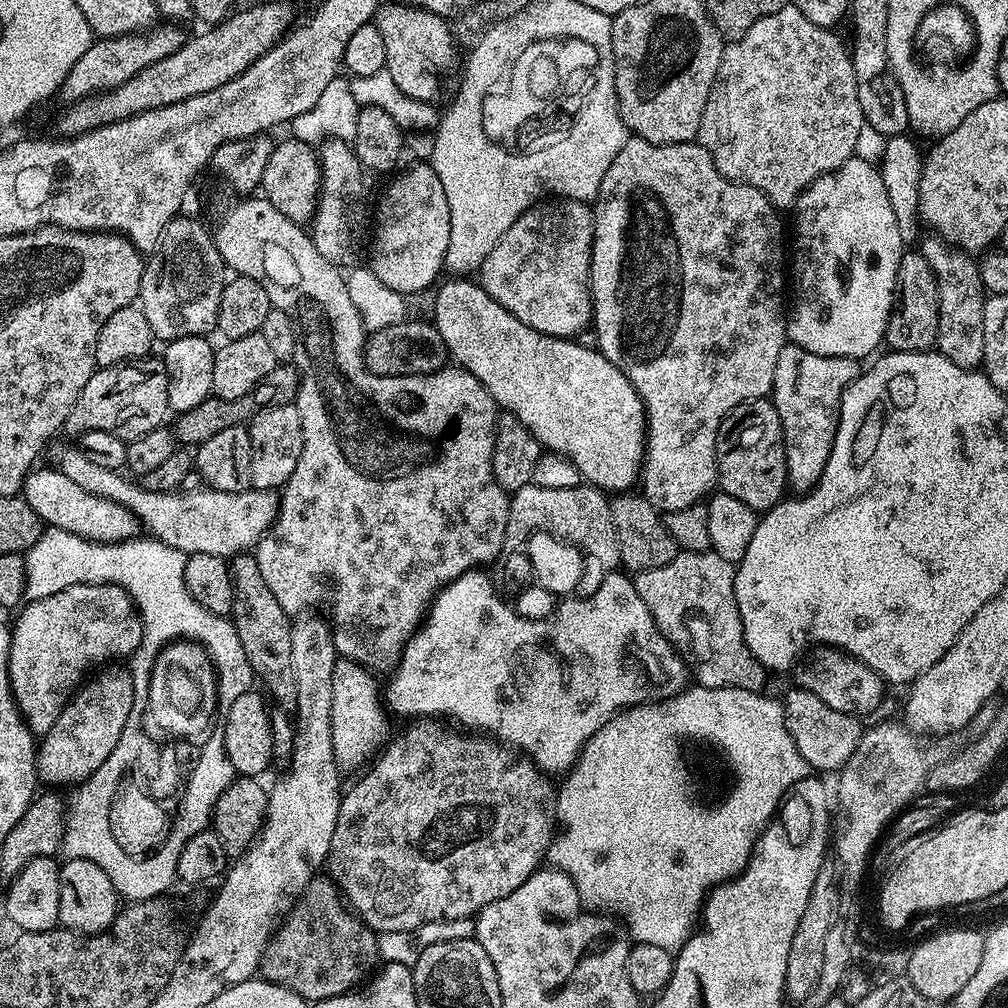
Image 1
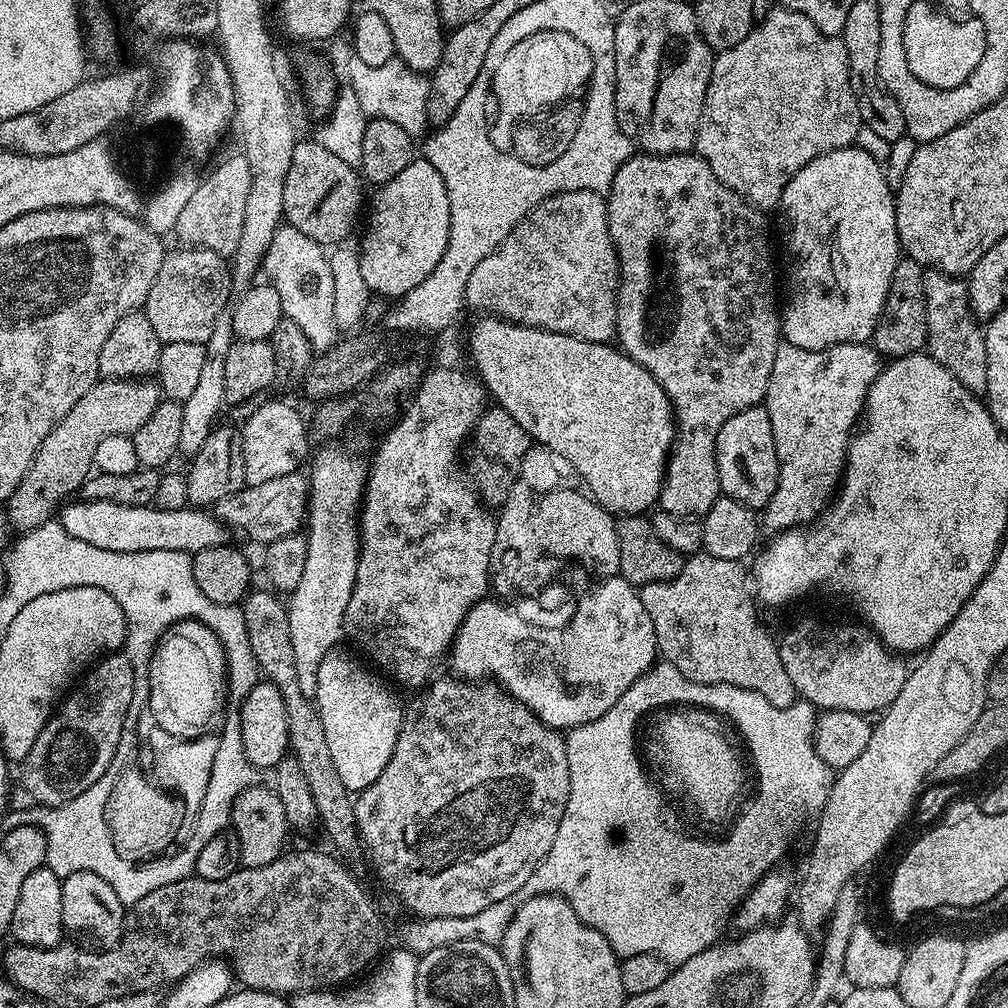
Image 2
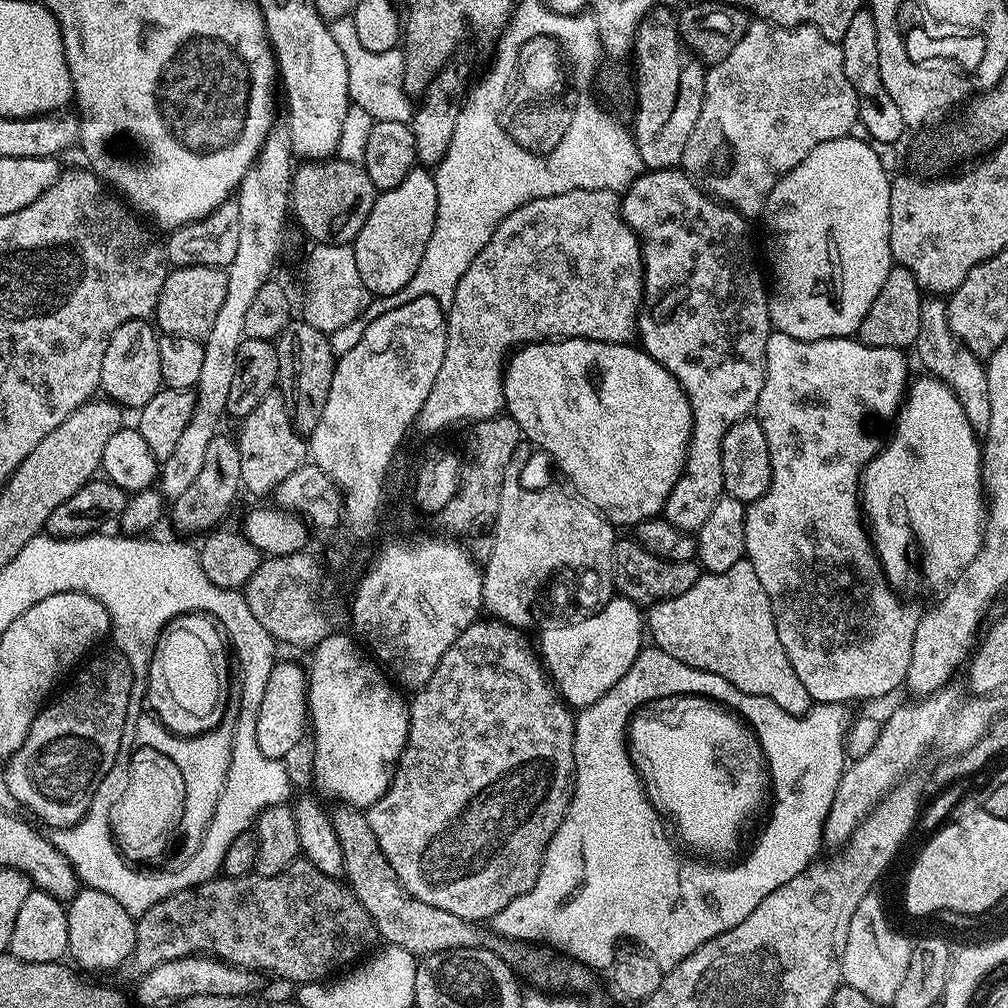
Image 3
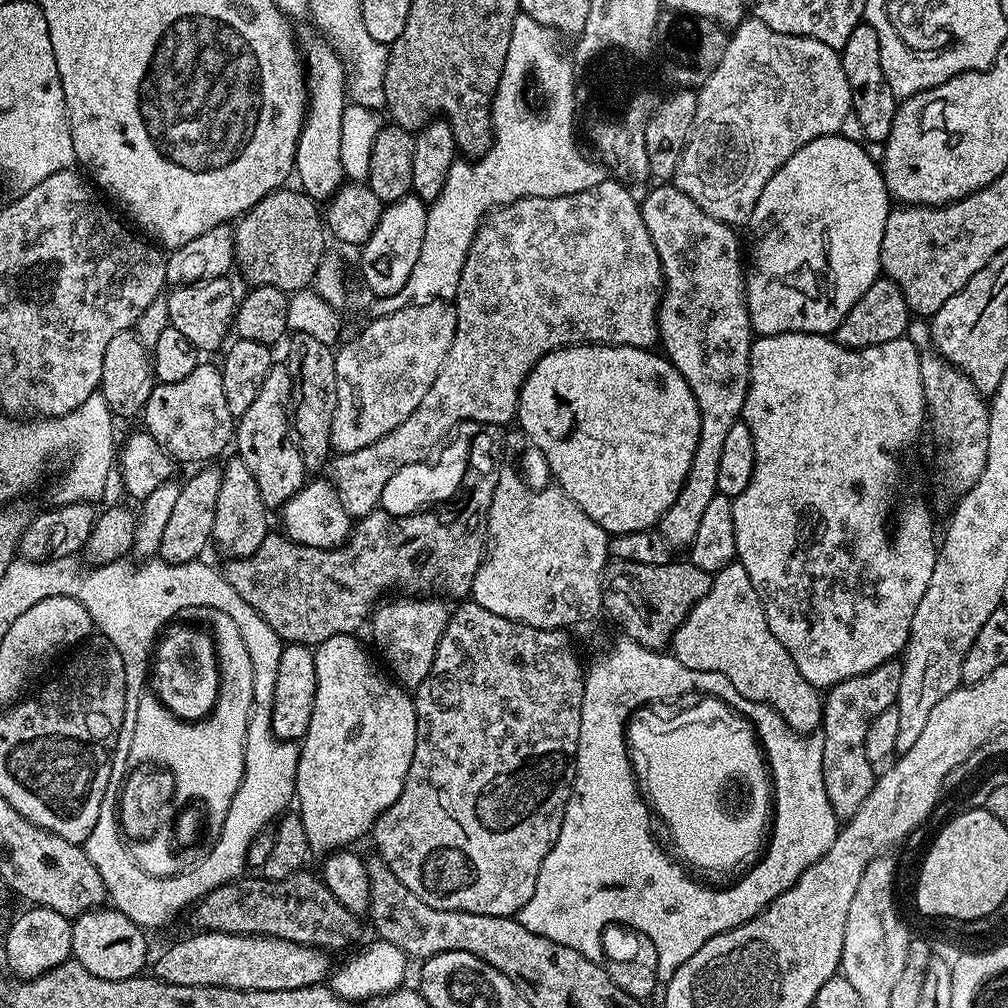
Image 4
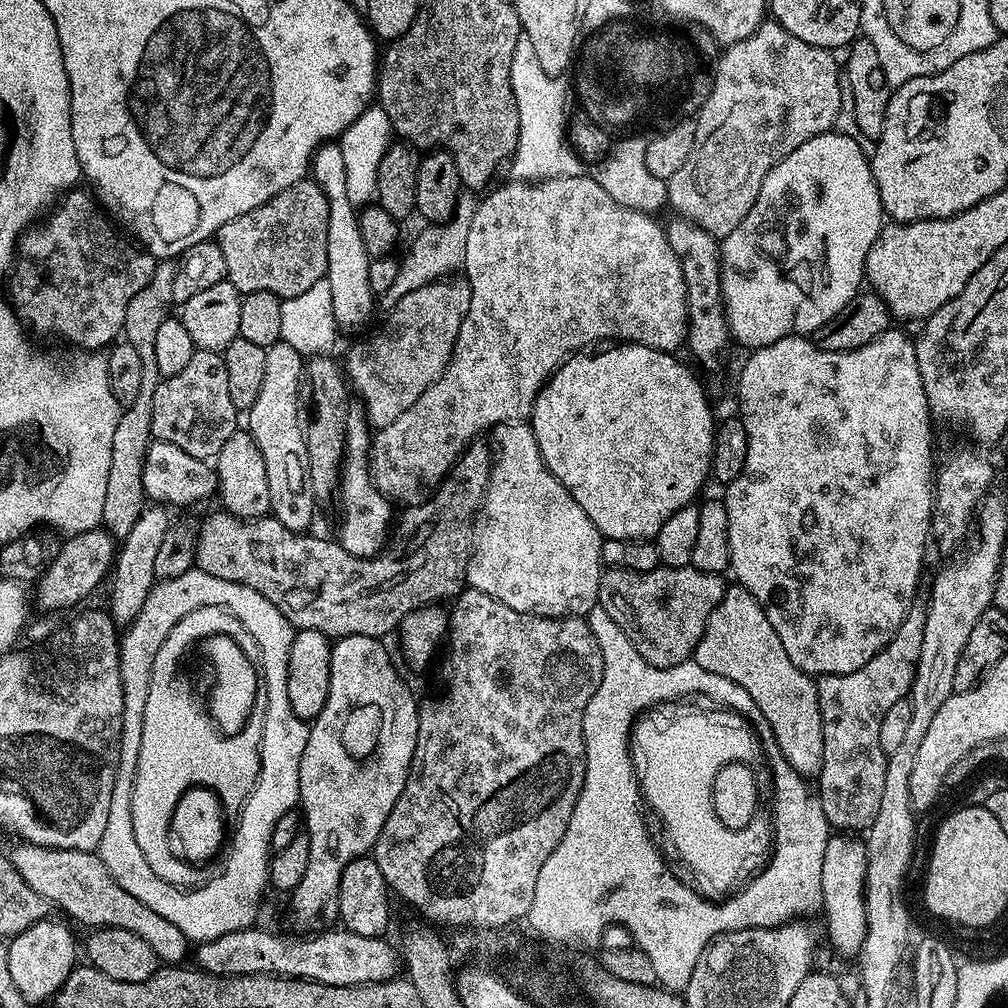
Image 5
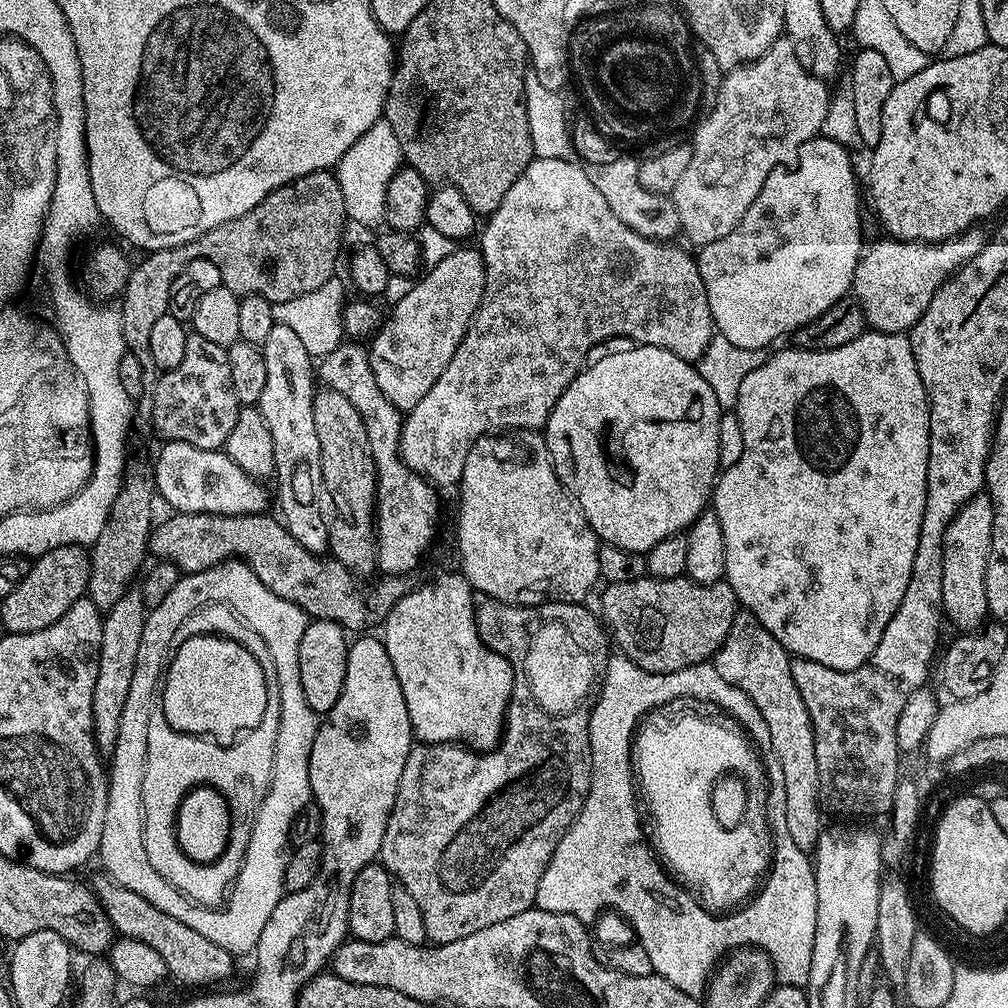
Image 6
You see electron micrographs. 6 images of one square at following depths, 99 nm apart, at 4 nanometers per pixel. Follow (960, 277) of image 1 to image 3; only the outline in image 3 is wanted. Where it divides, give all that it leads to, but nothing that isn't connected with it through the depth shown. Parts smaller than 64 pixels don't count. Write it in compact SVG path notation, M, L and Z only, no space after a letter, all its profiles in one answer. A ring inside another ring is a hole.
M931 294L921 299L922 314L918 318L918 338L914 353L920 359L925 373L935 376L950 388L954 398L962 402L962 410L970 420L970 426L978 434L987 433L990 426L990 382L985 361L970 351L950 330L948 306L941 297Z

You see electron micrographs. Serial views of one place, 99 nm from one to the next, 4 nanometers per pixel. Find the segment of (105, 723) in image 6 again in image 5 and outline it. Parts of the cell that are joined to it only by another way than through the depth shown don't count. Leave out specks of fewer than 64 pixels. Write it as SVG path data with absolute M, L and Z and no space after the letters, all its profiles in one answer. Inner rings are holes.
M148 506L138 522L134 522L130 534L122 537L122 543L119 545L114 561L114 567L110 573L110 584L112 580L112 597L109 598L107 607L110 609L110 615L117 625L127 626L136 619L152 585L157 583L154 574L154 561L158 554L158 545L162 543L162 538L166 538L166 530L170 523L168 517L169 509L164 506Z

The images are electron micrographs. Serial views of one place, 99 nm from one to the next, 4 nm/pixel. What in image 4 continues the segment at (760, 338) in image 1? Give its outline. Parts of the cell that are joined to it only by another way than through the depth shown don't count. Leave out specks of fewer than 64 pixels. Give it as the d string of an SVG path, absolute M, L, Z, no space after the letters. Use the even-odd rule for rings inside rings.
M660 182L645 194L639 201L642 222L646 222L646 230L650 230L650 238L654 238L654 248L658 250L658 258L664 275L664 295L660 298L659 347L663 355L686 378L700 411L700 437L698 450L694 452L694 462L690 464L690 474L682 490L678 490L678 498L674 498L674 506L662 514L658 525L662 538L670 542L673 550L691 549L694 537L698 535L698 525L706 510L710 498L718 493L718 462L722 459L722 446L726 442L726 433L741 419L748 383L750 382L750 346L754 339L748 303L744 297L744 281L746 268L742 263L742 240L736 237L737 229L726 222L718 222L718 218L710 218L694 198L676 187L672 182Z

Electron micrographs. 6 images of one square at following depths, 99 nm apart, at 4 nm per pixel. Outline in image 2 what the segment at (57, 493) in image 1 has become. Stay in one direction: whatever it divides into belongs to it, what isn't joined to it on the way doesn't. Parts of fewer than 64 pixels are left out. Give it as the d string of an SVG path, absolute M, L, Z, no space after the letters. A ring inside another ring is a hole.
M73 499L65 503L58 512L58 523L74 538L82 538L90 546L98 546L98 550L114 550L115 552L145 552L146 550L178 550L191 553L202 548L217 548L228 544L230 530L211 511L200 506L185 506L166 510L155 506L122 506L118 502L105 500Z

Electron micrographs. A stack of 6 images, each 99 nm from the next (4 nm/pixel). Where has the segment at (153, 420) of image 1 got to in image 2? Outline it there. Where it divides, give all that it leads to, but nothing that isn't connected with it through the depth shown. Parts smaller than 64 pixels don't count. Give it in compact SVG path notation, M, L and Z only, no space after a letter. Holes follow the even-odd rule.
M148 378L135 380L97 379L96 384L46 434L46 442L36 451L30 470L18 482L12 497L6 501L8 523L17 533L33 532L38 526L49 523L57 515L58 509L69 498L75 497L83 489L85 480L93 471L94 450L102 438L110 434L131 434L154 414L160 404L162 393L155 383ZM152 383L152 384L151 384ZM76 492L76 493L75 493ZM68 496L68 497L67 497Z

